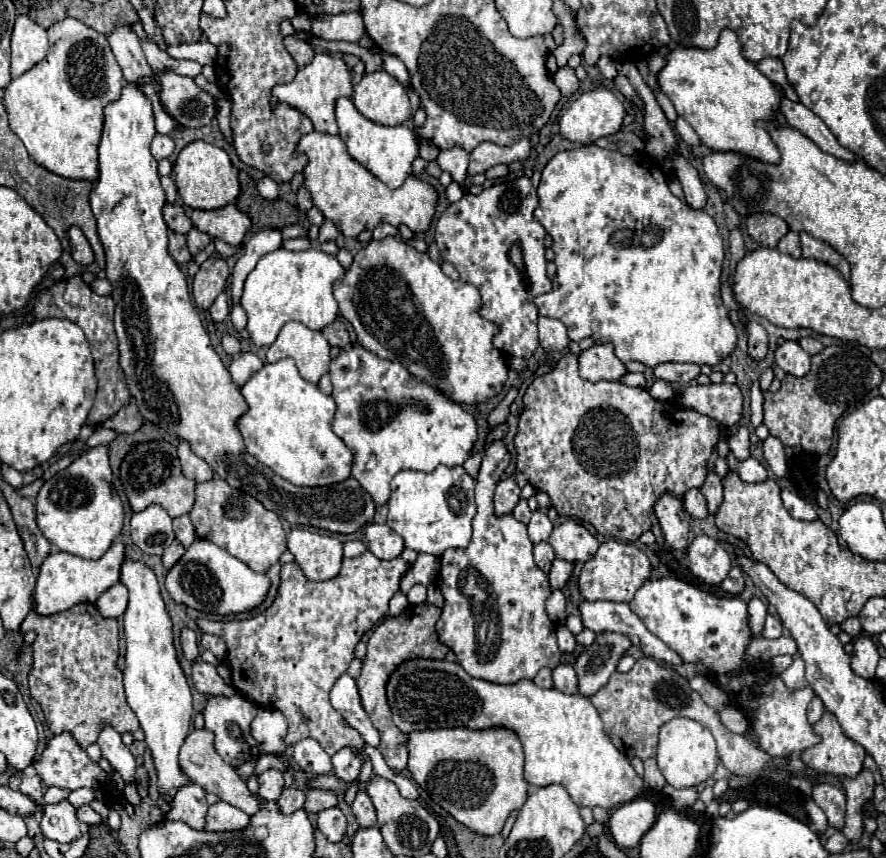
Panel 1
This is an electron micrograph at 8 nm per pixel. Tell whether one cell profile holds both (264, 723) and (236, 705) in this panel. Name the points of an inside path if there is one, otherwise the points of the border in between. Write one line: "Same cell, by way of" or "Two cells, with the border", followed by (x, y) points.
Two cells, with the border (258, 709), (255, 719), (251, 722), (251, 732), (256, 740), (256, 747), (252, 749), (252, 753), (263, 751), (265, 754)

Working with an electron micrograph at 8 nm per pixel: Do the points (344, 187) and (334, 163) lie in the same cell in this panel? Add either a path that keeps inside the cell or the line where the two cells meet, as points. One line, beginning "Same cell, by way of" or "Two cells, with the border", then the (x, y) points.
Same cell, by way of (343, 170)

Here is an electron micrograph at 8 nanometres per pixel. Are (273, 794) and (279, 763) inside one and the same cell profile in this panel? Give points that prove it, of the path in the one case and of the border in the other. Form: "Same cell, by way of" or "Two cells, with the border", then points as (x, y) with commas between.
Two cells, with the border (258, 777), (261, 774), (263, 774), (263, 772), (266, 772), (270, 769), (277, 769), (281, 770), (281, 772), (284, 772)

